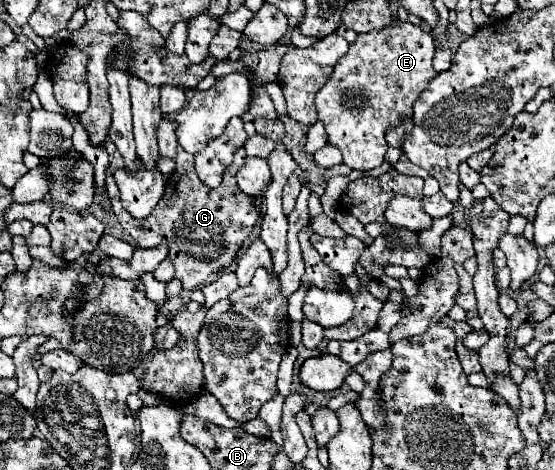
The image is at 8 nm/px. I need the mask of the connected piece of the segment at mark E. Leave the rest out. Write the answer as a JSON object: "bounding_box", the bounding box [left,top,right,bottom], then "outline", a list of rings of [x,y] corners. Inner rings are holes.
{"bounding_box":[315,17,437,171],"outline":[[[393,17],[385,29],[357,35],[315,99],[317,117],[327,131],[327,143],[343,153],[345,165],[369,171],[385,161],[385,131],[401,127],[403,121],[411,117],[413,103],[437,75],[433,55],[435,43],[431,33],[399,17]]]}

